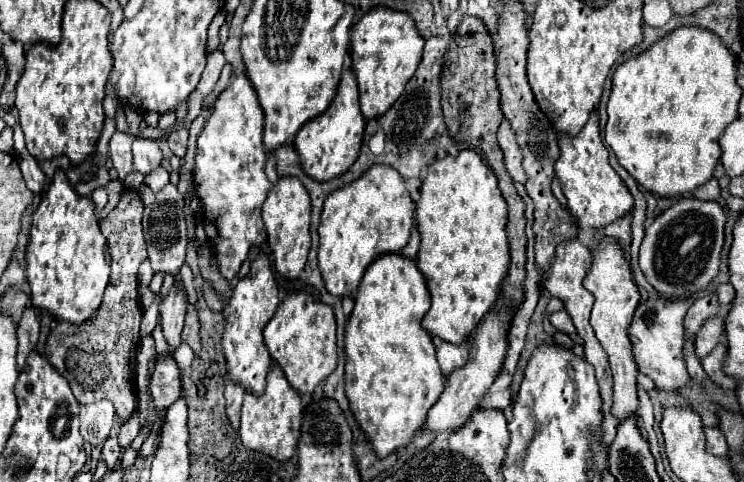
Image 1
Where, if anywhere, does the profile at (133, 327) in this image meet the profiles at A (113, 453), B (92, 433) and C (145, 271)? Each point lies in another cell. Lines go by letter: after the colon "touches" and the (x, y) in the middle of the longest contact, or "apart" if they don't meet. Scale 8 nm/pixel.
A: apart
B: touches (101, 399)
C: touches (138, 271)

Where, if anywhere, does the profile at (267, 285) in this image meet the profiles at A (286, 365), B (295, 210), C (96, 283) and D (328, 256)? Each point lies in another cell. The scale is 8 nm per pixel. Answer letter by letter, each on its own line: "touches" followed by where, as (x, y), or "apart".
A: touches (262, 333)
B: touches (272, 264)
C: apart
D: apart

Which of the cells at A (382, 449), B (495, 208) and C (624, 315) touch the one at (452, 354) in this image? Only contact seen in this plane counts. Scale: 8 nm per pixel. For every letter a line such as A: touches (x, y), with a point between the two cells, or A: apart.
A: touches (439, 363)
B: touches (453, 342)
C: apart

